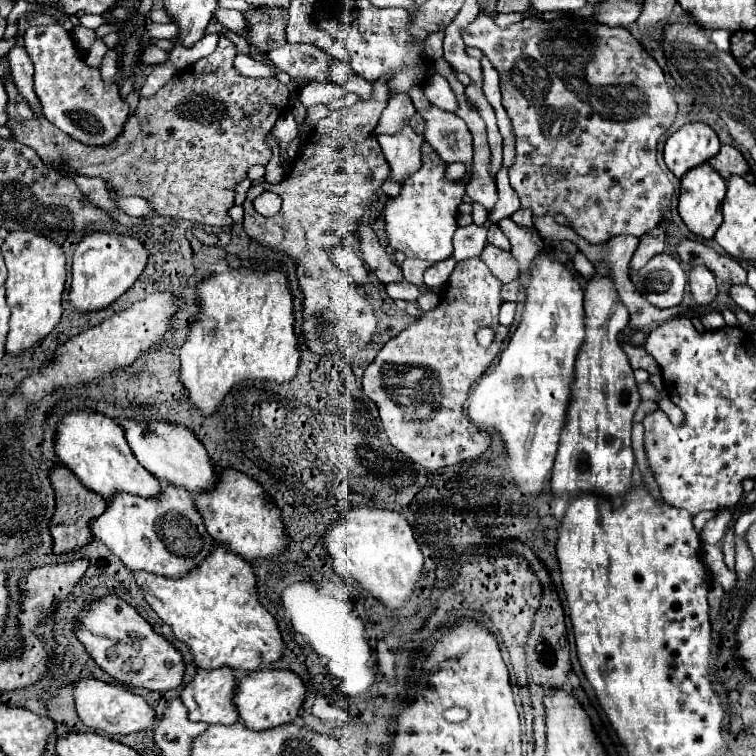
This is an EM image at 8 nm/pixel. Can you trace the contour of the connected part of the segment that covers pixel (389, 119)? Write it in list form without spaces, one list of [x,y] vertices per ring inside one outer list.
[[[391,92],[389,104],[381,114],[377,134],[395,134],[401,130],[401,126],[407,124],[407,120],[415,114],[415,106],[409,98],[409,94],[403,92]]]

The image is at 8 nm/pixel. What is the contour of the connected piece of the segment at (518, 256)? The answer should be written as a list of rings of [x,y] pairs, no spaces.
[[[511,218],[499,220],[497,226],[511,242],[511,256],[517,260],[520,273],[526,272],[533,262],[533,256],[543,246],[543,238],[533,228],[519,226]]]

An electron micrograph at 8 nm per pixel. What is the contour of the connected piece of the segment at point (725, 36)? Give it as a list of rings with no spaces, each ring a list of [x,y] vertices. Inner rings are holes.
[[[713,30],[713,32],[711,32],[711,40],[717,44],[719,50],[729,50],[731,32],[727,32],[727,30]]]

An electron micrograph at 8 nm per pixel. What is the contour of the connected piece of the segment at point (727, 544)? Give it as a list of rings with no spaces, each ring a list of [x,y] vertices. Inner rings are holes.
[[[730,527],[722,541],[722,551],[724,555],[724,562],[726,566],[734,571],[735,570],[735,533],[734,528]]]

